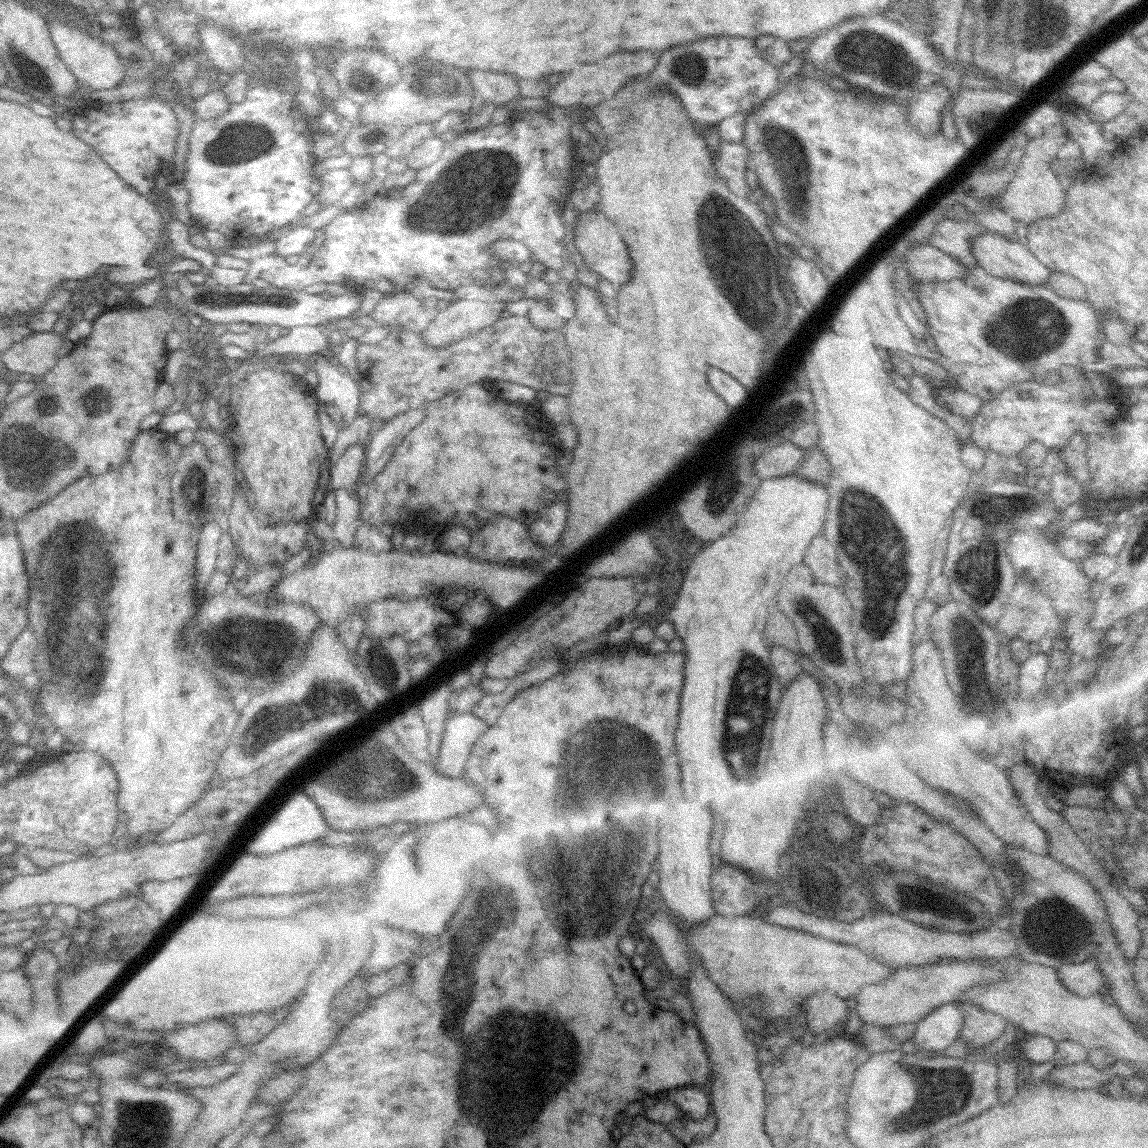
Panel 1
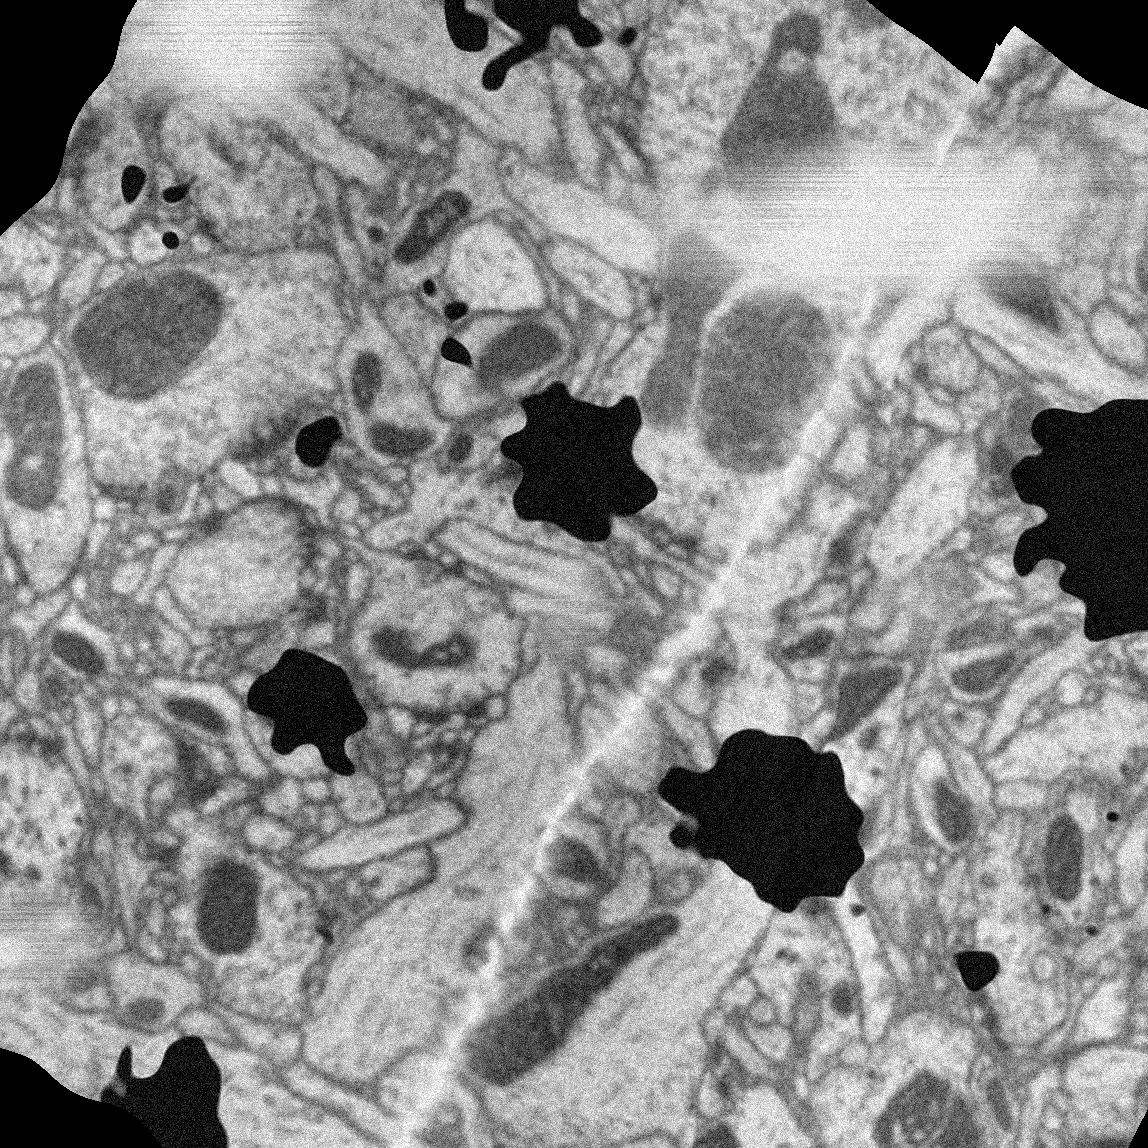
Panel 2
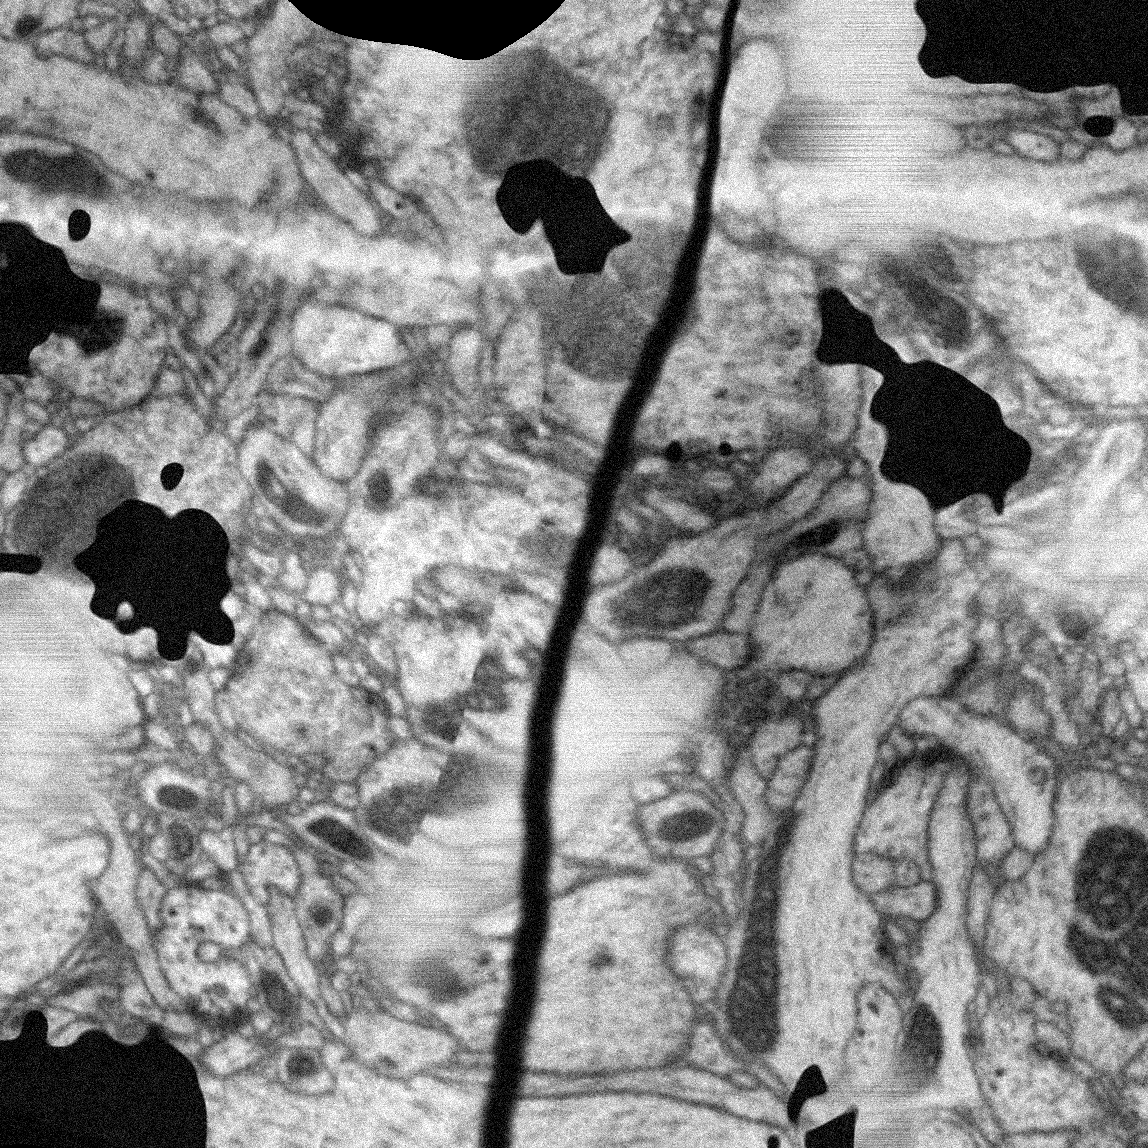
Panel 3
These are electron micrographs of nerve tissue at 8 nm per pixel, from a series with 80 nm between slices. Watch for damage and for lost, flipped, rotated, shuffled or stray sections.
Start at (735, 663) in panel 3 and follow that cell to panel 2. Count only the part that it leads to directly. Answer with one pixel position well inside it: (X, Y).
(695, 737)

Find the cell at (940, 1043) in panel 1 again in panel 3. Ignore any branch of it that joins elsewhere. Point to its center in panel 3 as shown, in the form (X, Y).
(1034, 146)

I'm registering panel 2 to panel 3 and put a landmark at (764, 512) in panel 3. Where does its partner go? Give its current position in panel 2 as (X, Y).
(747, 608)

